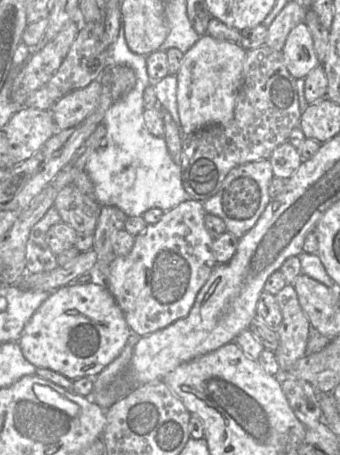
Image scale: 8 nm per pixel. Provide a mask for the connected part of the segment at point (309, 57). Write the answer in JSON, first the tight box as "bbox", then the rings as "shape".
{"bbox":[282,23,320,79],"shape":[[[305,23],[296,25],[290,31],[282,54],[286,68],[294,79],[305,78],[320,64],[312,35]]]}

